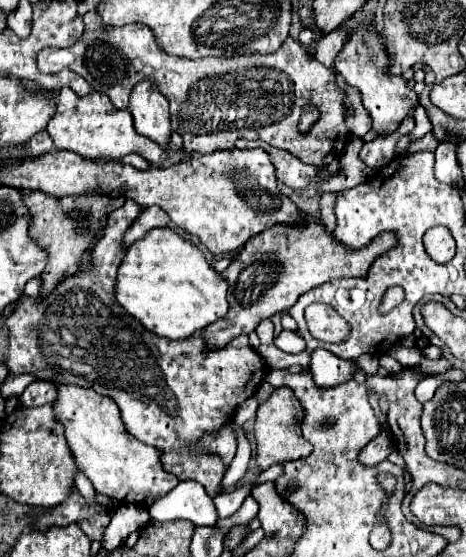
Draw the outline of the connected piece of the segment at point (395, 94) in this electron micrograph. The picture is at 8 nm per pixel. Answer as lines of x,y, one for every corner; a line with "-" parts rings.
371,27
357,29
351,35
351,39
345,43
345,47
339,51
335,59
335,69
351,87
359,89
361,103
367,109
373,123
373,131
377,131
381,137
395,133
403,119
415,113
417,105
415,91
407,89
403,77
391,75
387,71
387,53
383,51
383,39

